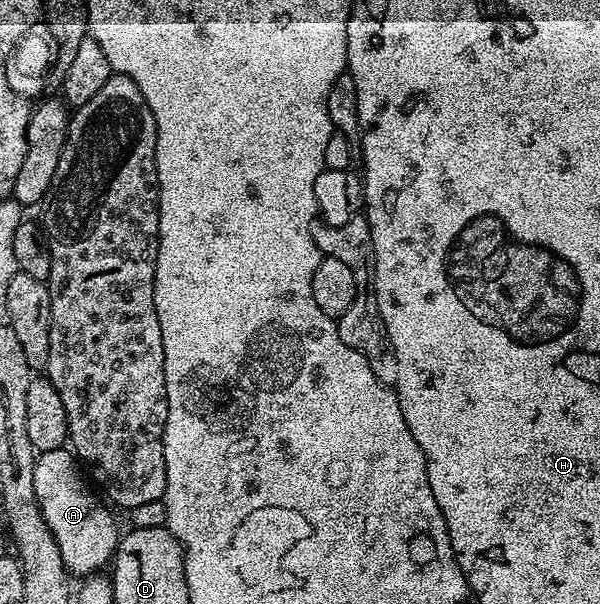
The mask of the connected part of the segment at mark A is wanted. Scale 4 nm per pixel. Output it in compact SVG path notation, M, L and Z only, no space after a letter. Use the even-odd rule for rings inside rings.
M69 449L44 450L35 457L32 484L36 487L36 500L40 504L44 524L48 524L48 528L60 548L60 556L64 560L66 569L74 576L77 574L82 574L81 576L97 575L102 570L101 566L105 562L107 565L113 559L120 537L120 529L118 530L113 516L110 515L111 507L97 493L94 495L90 491L91 483L88 478L88 483L86 483L85 477L87 478L87 475L84 473L79 459Z

